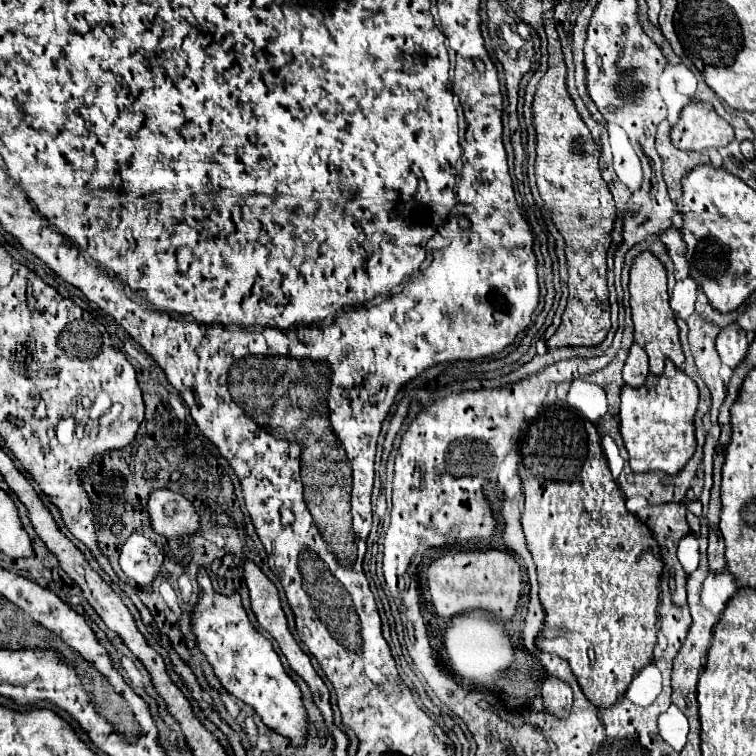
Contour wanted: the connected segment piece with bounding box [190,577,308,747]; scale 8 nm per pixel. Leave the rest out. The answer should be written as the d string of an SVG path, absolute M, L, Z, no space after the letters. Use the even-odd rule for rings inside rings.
M210 577L200 583L200 589L198 603L192 609L190 627L196 647L206 655L214 675L230 695L250 705L268 729L288 737L292 747L304 747L308 737L308 713L302 705L302 693L292 677L284 671L272 643L254 629L238 592L230 596L216 593ZM216 595L220 595L220 601Z

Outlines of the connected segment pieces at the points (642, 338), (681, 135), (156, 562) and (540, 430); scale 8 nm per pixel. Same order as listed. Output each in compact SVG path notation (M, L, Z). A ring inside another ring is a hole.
M650 251L640 253L630 269L630 307L634 321L634 339L648 353L650 371L654 375L660 375L660 371L664 371L666 359L672 359L674 365L680 367L684 363L684 353L678 339L678 325L674 321L674 311L668 305L666 269Z
M688 103L678 123L672 127L672 143L684 151L704 151L712 147L724 147L734 139L734 129L724 121L710 103Z
M130 535L120 551L122 571L138 585L152 583L158 575L158 567L162 567L162 561L162 551L142 535Z
M562 405L542 407L536 419L530 419L522 431L518 453L518 473L526 495L522 527L528 551L538 569L540 601L546 611L546 623L536 645L570 663L590 703L610 707L628 689L632 677L652 661L658 633L656 607L660 603L658 587L662 573L656 541L650 529L624 507L624 497L602 453L596 425L582 419L574 409ZM588 647L596 651L594 667L588 659Z

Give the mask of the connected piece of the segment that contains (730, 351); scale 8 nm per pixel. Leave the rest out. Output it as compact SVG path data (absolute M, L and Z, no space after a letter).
M732 323L724 329L720 329L720 333L716 337L716 349L718 349L722 363L726 363L728 367L736 367L748 351L746 331L740 331L738 323Z

